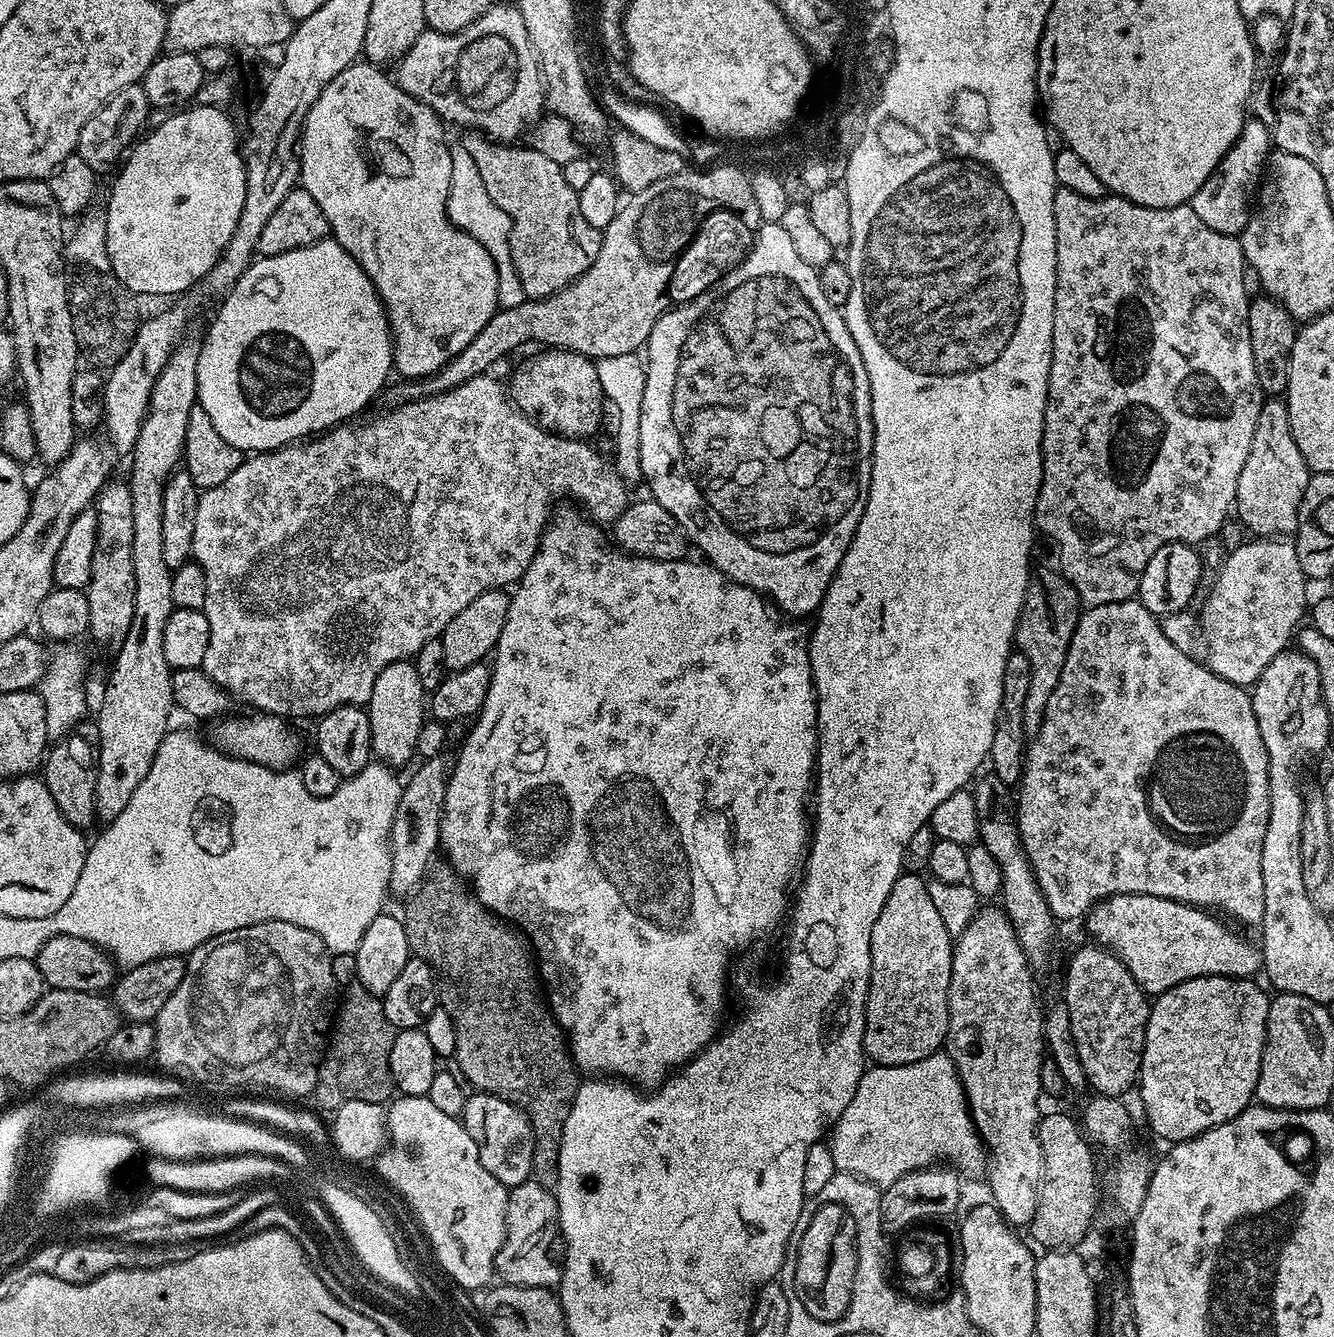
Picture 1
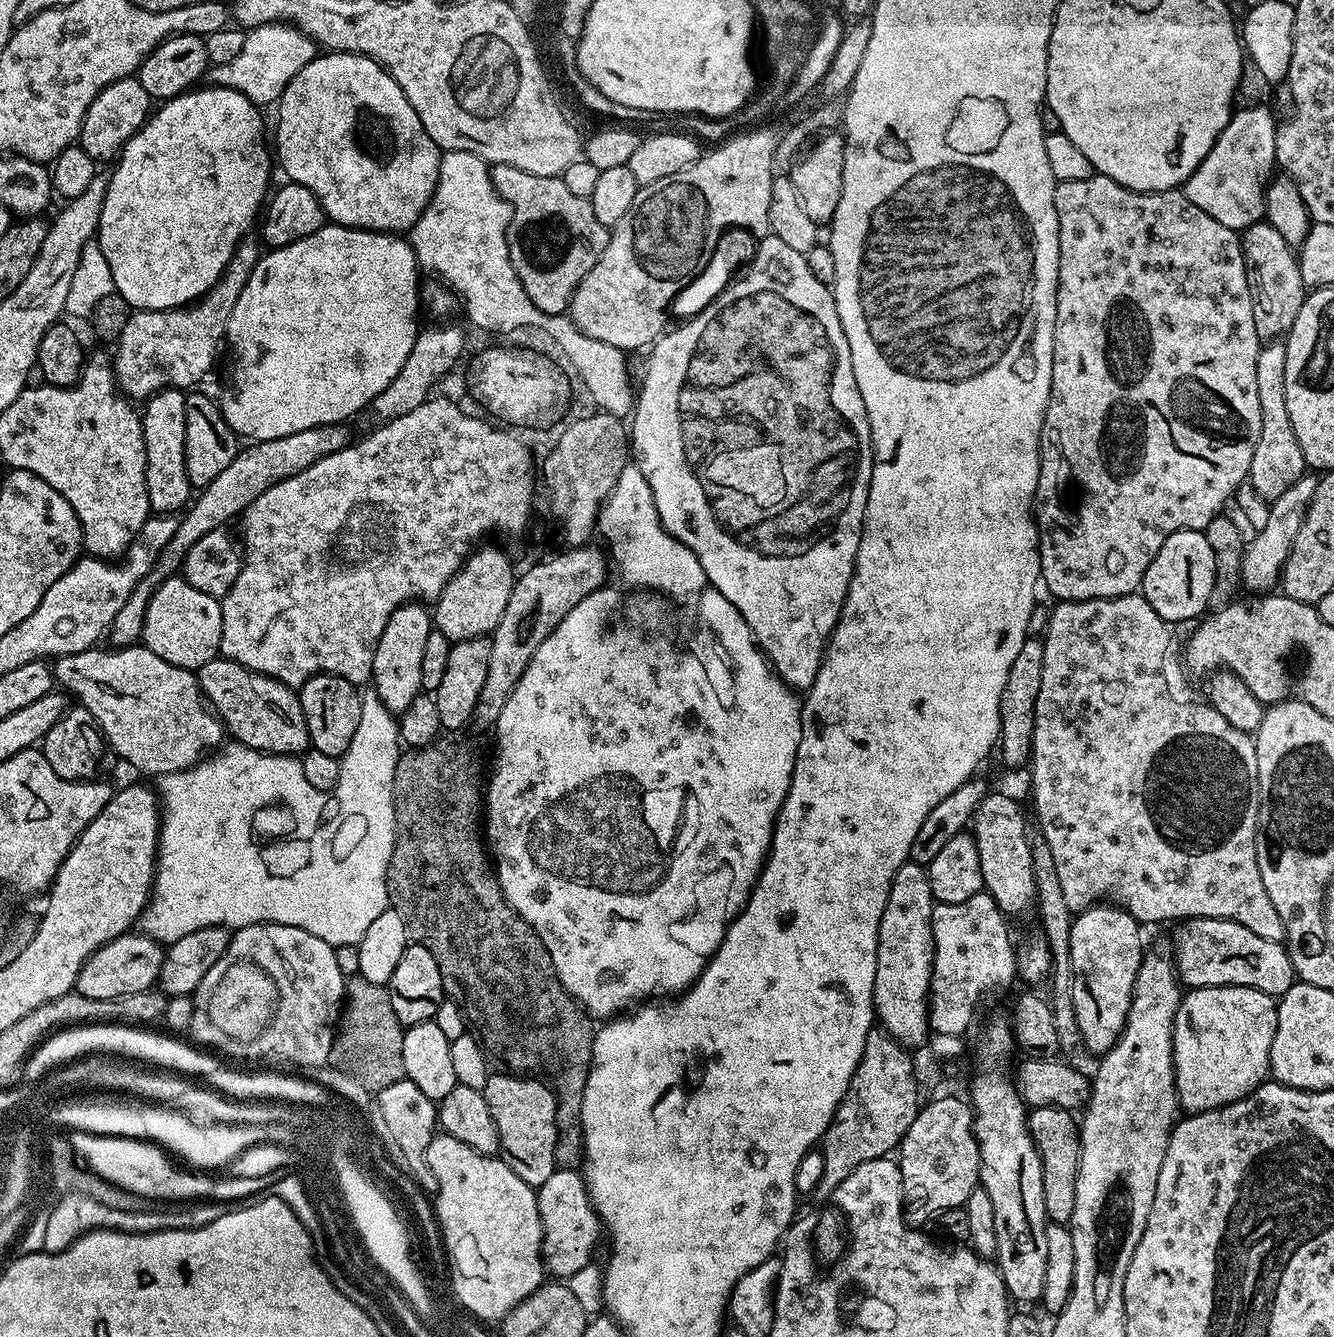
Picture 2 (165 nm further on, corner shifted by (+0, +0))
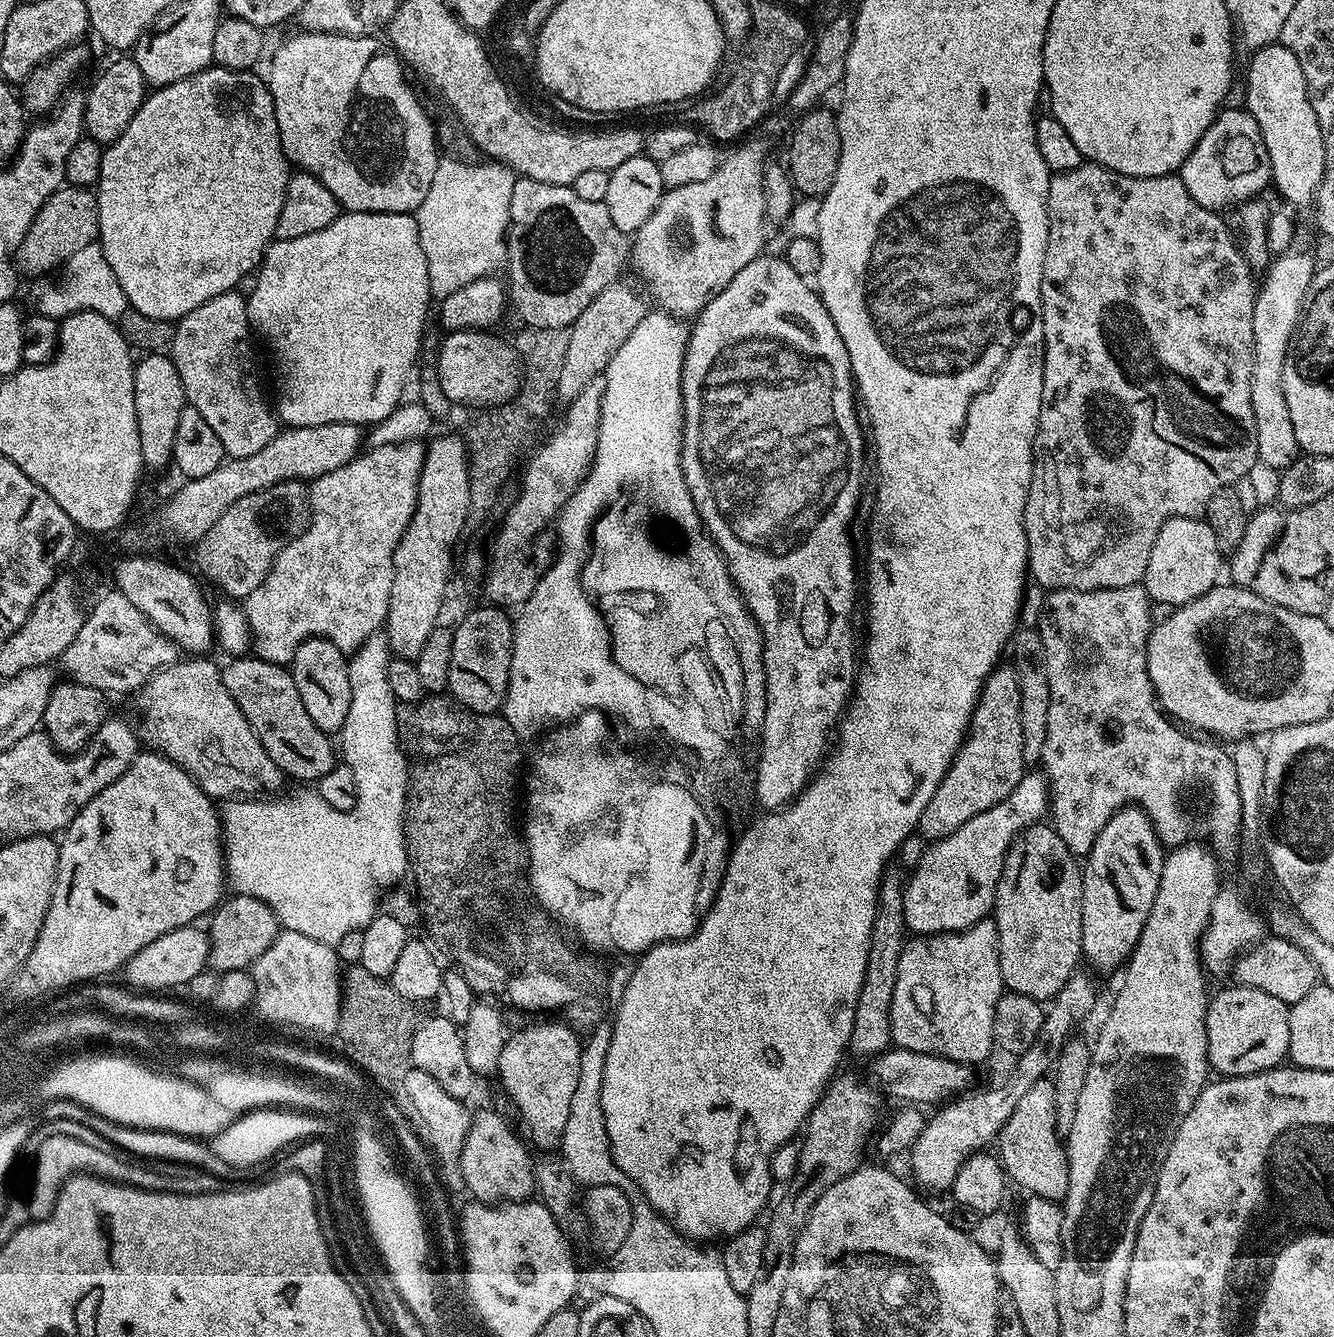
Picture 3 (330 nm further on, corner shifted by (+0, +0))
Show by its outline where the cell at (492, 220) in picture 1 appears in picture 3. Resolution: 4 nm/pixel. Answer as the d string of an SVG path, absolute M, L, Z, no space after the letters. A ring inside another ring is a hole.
M441 159L438 170L434 170L434 182L430 182L430 191L422 198L422 206L415 210L418 222L418 238L422 242L422 254L426 254L426 270L433 297L442 301L454 290L470 286L470 282L491 276L506 260L506 233L510 218L510 194L514 194L514 182L517 173L505 168L499 162L488 164L467 164L464 160Z

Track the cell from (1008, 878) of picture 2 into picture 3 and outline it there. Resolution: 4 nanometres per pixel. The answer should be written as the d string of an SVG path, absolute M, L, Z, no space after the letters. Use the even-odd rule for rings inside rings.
M1037 822L1025 828L1022 838L1018 838L1008 848L1008 856L1004 860L1004 869L1000 875L1000 881L996 887L996 907L994 909L994 919L998 926L998 938L1000 939L1000 969L1004 979L1004 987L1007 991L1026 994L1026 998L1034 998L1041 1002L1051 1001L1052 997L1062 990L1062 986L1068 981L1073 972L1077 971L1082 960L1082 886L1084 885L1084 873L1082 864L1077 857L1072 855L1071 850L1058 838L1055 828L1048 822Z

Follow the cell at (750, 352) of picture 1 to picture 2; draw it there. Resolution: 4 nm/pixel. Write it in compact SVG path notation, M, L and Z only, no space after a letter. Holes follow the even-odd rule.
M769 234L757 243L756 256L746 271L745 276L737 275L700 313L685 319L681 328L665 331L651 345L644 382L641 386L639 383L635 407L630 413L630 452L636 467L642 470L646 482L650 482L650 494L654 494L654 506L664 529L696 555L698 562L702 562L705 581L746 618L746 626L750 626L757 648L772 669L789 688L807 690L822 666L824 651L834 626L840 621L840 611L854 574L872 477L872 431L866 402L862 394L858 394L858 382L854 382L850 346L838 318L836 297L829 285L818 282L818 278L810 274L807 255L786 246L782 238Z

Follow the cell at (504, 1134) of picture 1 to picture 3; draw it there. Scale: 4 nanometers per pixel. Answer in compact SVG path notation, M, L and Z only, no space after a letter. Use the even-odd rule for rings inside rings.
M559 1023L532 1024L513 1031L502 1046L502 1058L498 1058L496 1067L505 1094L520 1115L523 1135L540 1148L555 1149L559 1145L578 1083L582 1040L576 1037L579 1036L577 1029Z

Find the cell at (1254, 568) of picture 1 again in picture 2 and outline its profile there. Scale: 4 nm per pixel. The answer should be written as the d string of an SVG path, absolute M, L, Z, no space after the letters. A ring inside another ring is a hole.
M1305 474L1290 486L1290 490L1278 494L1278 498L1269 503L1269 522L1247 541L1244 556L1241 558L1240 578L1243 587L1248 587L1252 594L1268 594L1272 587L1280 584L1280 573L1284 571L1284 563L1294 546L1294 538L1298 538L1298 530L1308 513L1310 502L1316 493L1317 477Z

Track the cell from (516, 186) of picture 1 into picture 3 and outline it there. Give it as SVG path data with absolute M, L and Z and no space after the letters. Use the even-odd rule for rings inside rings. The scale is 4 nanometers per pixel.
M517 178L514 194L510 194L510 218L506 233L506 292L510 304L525 320L529 328L542 330L569 329L578 314L606 290L615 280L621 279L623 268L630 258L630 240L610 218L604 202L585 202L566 184L547 184L527 178Z

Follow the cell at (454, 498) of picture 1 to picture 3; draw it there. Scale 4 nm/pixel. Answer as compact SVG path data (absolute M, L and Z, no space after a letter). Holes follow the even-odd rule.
M420 440L369 447L346 466L330 470L330 474L322 474L311 481L307 528L301 536L289 540L273 562L262 586L242 601L244 617L248 629L252 631L251 647L257 657L270 663L291 665L298 646L312 636L326 638L334 642L338 650L355 654L370 634L385 627L394 574L392 559L416 509L425 451L425 445Z

